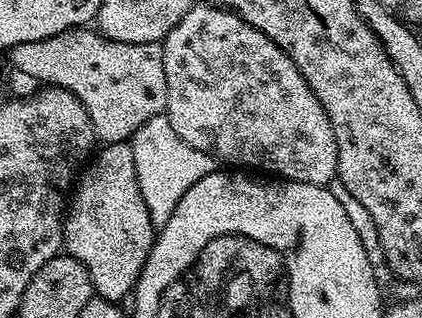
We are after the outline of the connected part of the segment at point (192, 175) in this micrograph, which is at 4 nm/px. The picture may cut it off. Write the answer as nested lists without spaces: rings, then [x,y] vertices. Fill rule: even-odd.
[[[165,114],[156,118],[148,118],[130,137],[128,141],[132,150],[132,159],[136,162],[136,182],[140,182],[140,194],[144,194],[144,206],[148,206],[148,214],[155,226],[161,226],[172,218],[172,210],[180,206],[180,198],[200,182],[209,172],[215,171],[216,161],[213,156],[196,150],[196,146],[188,146],[176,130],[172,130],[172,122]]]

